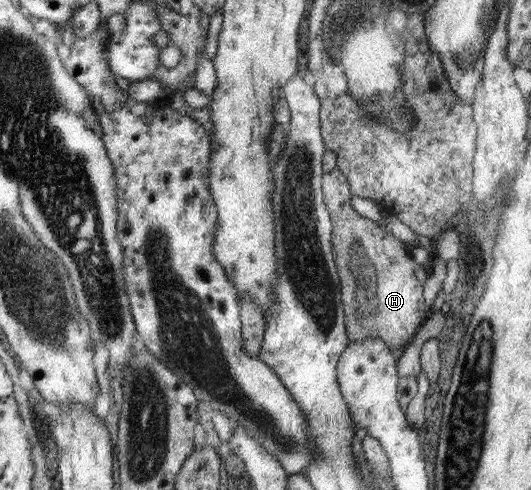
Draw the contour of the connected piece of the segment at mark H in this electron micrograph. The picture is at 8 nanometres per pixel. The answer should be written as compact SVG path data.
M335 167L328 173L325 173L325 203L329 203L329 211L333 211L333 221L332 221L332 247L335 254L336 267L338 268L340 274L340 281L342 284L342 302L344 304L344 312L347 315L345 319L345 324L347 327L348 338L350 342L363 341L364 339L369 338L370 336L381 337L384 342L389 347L397 348L400 345L407 345L409 341L413 339L413 335L416 334L419 325L425 321L425 315L427 315L427 307L425 307L425 298L423 295L423 285L421 281L415 277L415 261L409 257L407 245L404 243L404 240L399 241L399 237L390 232L383 226L379 226L376 221L372 219L367 219L365 216L362 216L360 212L357 212L355 209L351 209L351 192L349 191L349 184L347 183L348 179L345 179L345 174L342 171L339 171L339 168Z

